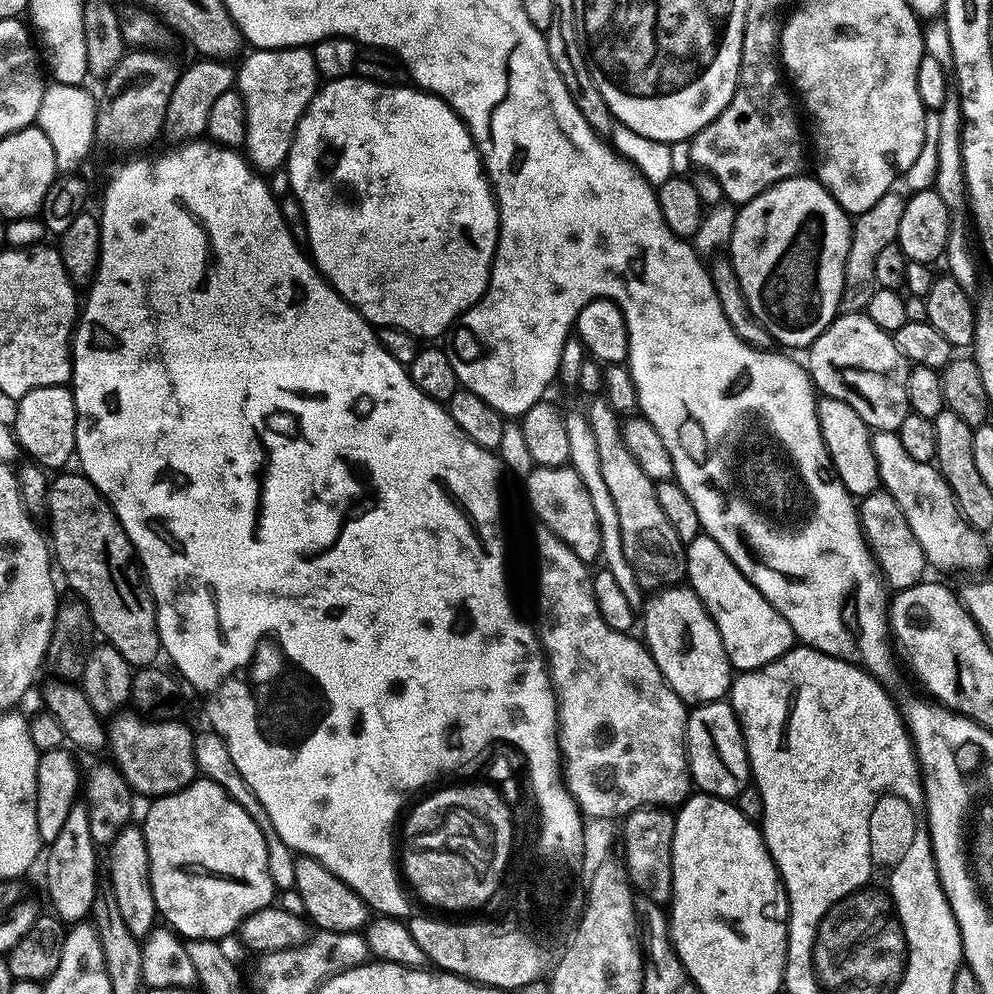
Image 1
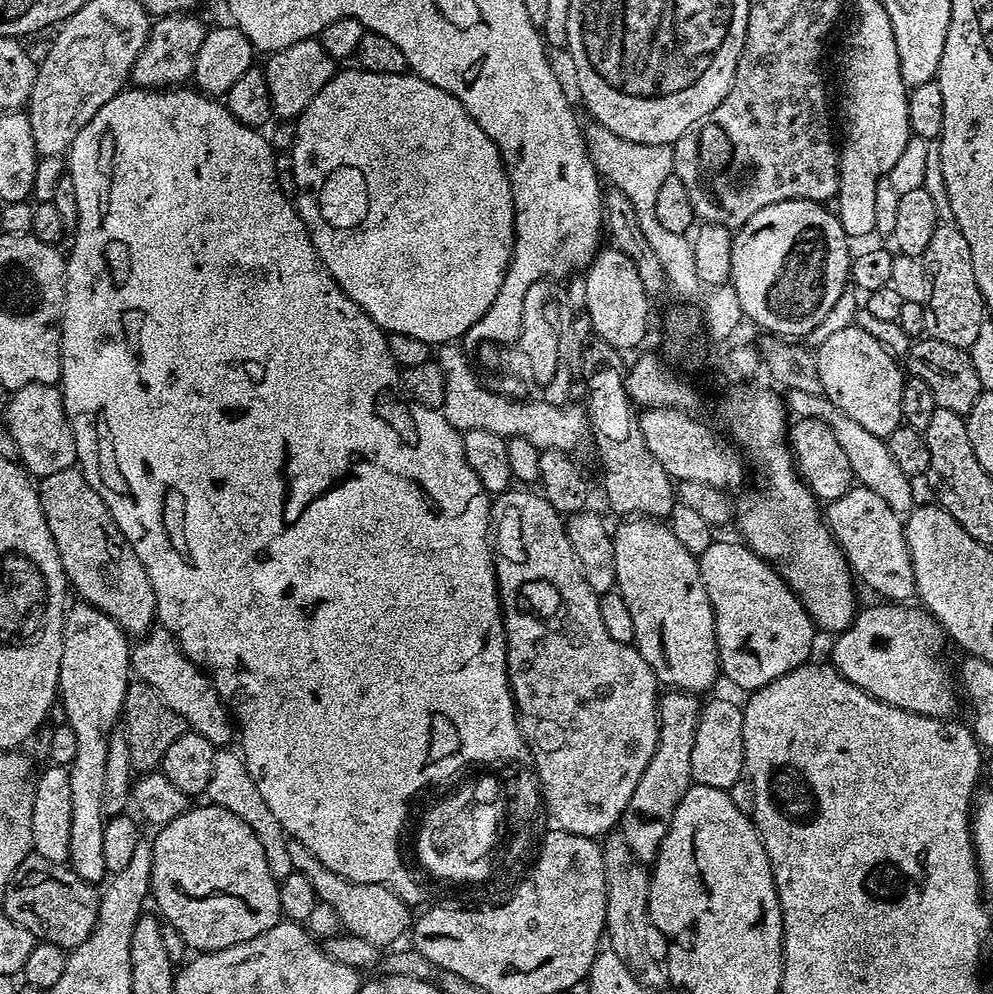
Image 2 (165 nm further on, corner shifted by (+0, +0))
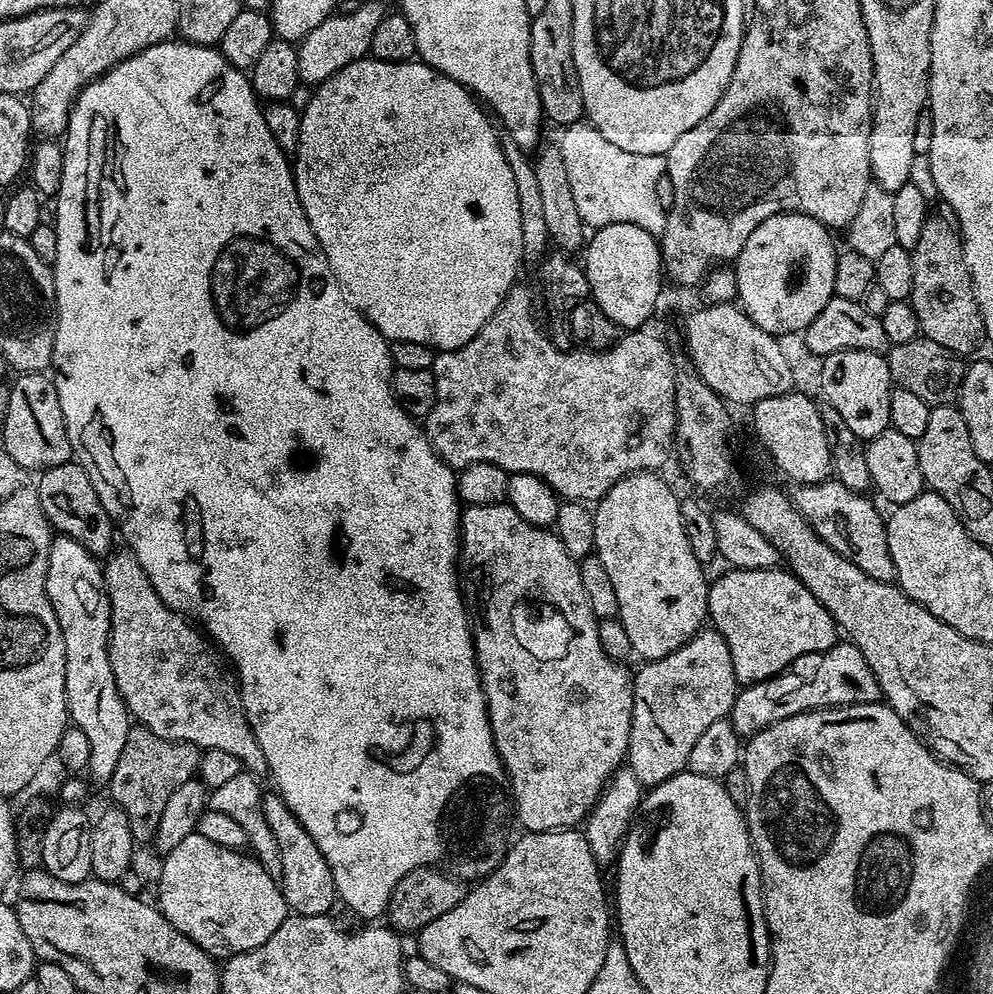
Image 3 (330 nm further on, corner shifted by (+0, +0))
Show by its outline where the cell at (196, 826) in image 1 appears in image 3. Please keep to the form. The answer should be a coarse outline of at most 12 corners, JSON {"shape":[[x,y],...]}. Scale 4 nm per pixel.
{"shape":[[194,831],[166,853],[160,911],[213,958],[290,914],[251,854]]}

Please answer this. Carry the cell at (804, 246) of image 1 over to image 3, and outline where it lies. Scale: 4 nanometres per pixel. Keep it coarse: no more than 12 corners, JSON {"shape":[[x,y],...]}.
{"shape":[[800,212],[766,218],[734,261],[739,307],[773,334],[834,295],[838,248]]}

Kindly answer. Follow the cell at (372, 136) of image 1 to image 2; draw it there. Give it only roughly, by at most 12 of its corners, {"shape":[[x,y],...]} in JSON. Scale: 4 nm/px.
{"shape":[[348,66],[295,117],[294,203],[385,333],[439,346],[516,241],[446,90]]}

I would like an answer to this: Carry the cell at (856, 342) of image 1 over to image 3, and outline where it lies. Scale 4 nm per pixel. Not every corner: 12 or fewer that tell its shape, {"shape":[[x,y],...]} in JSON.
{"shape":[[870,350],[823,357],[823,399],[857,440],[890,427],[887,359]]}

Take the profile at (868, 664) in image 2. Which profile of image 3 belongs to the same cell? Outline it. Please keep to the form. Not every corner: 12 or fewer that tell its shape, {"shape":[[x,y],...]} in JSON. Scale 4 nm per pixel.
{"shape":[[837,642],[741,687],[730,719],[747,738],[794,714],[874,704],[878,678]]}

